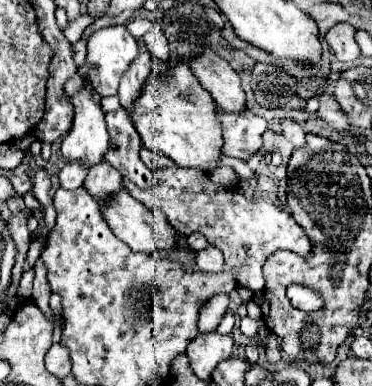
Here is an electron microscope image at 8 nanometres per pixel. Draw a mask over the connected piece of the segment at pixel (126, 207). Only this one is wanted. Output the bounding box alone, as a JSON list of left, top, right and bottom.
[103,190,177,254]

